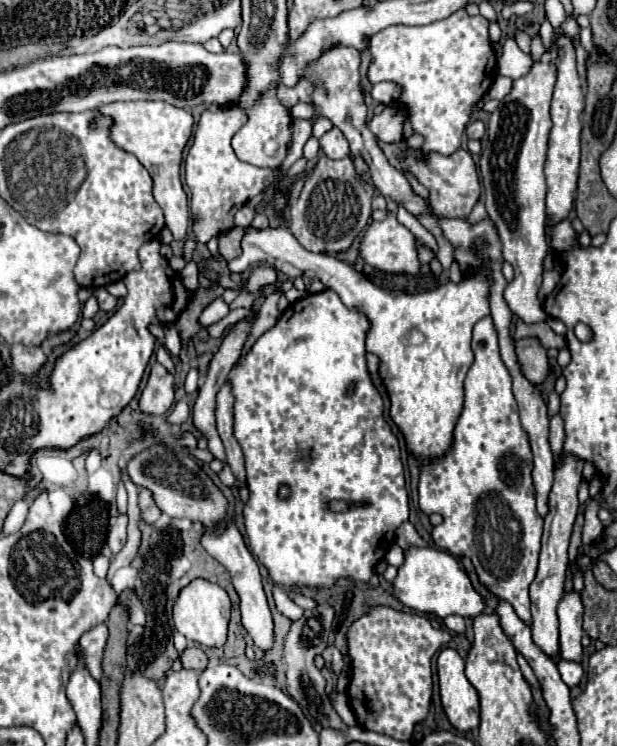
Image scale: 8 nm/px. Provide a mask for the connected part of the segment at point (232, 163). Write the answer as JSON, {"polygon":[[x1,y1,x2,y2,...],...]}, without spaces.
{"polygon":[[211,106,201,114,195,140,185,162,185,182,191,190,193,232,199,242,209,242,211,236,233,228,233,214,255,194,263,190,271,170,241,162,231,150,231,136,243,126,245,114,239,106]]}

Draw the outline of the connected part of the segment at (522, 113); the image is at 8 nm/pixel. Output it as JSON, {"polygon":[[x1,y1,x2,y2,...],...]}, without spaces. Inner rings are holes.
{"polygon":[[553,34,551,48,533,62,531,70,513,80,511,92,501,100,499,108,491,114,487,136,489,144,481,152,481,178,485,186,485,206,489,218,495,222,503,246,503,258,515,268,513,282,505,288,509,308,527,324,547,318,543,312,537,290,541,286,543,262,549,252,545,238,545,176,543,164,547,154,547,140,551,130,551,94,557,78,555,58,559,54,557,34]]}

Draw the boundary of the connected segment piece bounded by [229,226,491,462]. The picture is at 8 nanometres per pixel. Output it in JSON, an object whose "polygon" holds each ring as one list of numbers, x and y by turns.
{"polygon":[[247,226,241,248,243,254,229,262,231,272,265,262,289,278,305,274,335,290,347,308,367,316,371,322,367,350,379,358,379,376,391,400,389,416,401,430,407,450,419,462,443,458,453,446,453,430,463,410,463,380,473,362,471,330,477,320,489,316,487,268,465,276,459,284,447,282,435,290,406,294,377,288,343,260,305,250,283,226,265,230]]}

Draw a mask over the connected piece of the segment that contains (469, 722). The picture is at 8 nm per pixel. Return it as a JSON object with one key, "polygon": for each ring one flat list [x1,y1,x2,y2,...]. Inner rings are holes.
{"polygon":[[441,650,437,658,439,690,443,710,449,722,459,730,475,730,479,726,479,694,465,676,465,660,453,650]]}

